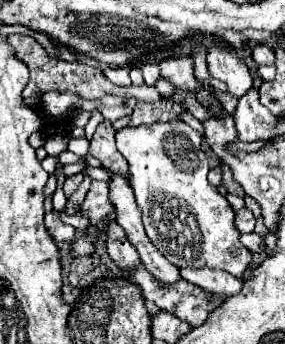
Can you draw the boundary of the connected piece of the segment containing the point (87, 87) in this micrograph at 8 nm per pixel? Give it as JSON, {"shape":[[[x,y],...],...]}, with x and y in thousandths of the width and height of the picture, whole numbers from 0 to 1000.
{"shape":[[[56,99],[56,163],[98,186],[105,198],[105,238],[84,262],[84,302],[119,314],[140,337],[154,337],[154,372],[239,372],[246,349],[239,343],[211,343],[211,349],[182,349],[154,331],[147,320],[147,273],[196,262],[196,267],[260,267],[302,291],[337,291],[358,285],[372,273],[400,273],[400,279],[470,279],[491,297],[547,297],[561,285],[561,273],[547,267],[540,250],[400,250],[393,238],[379,238],[379,227],[358,215],[351,198],[316,198],[302,186],[281,180],[225,180],[225,174],[196,174],[182,169],[112,105],[70,105]]]}

